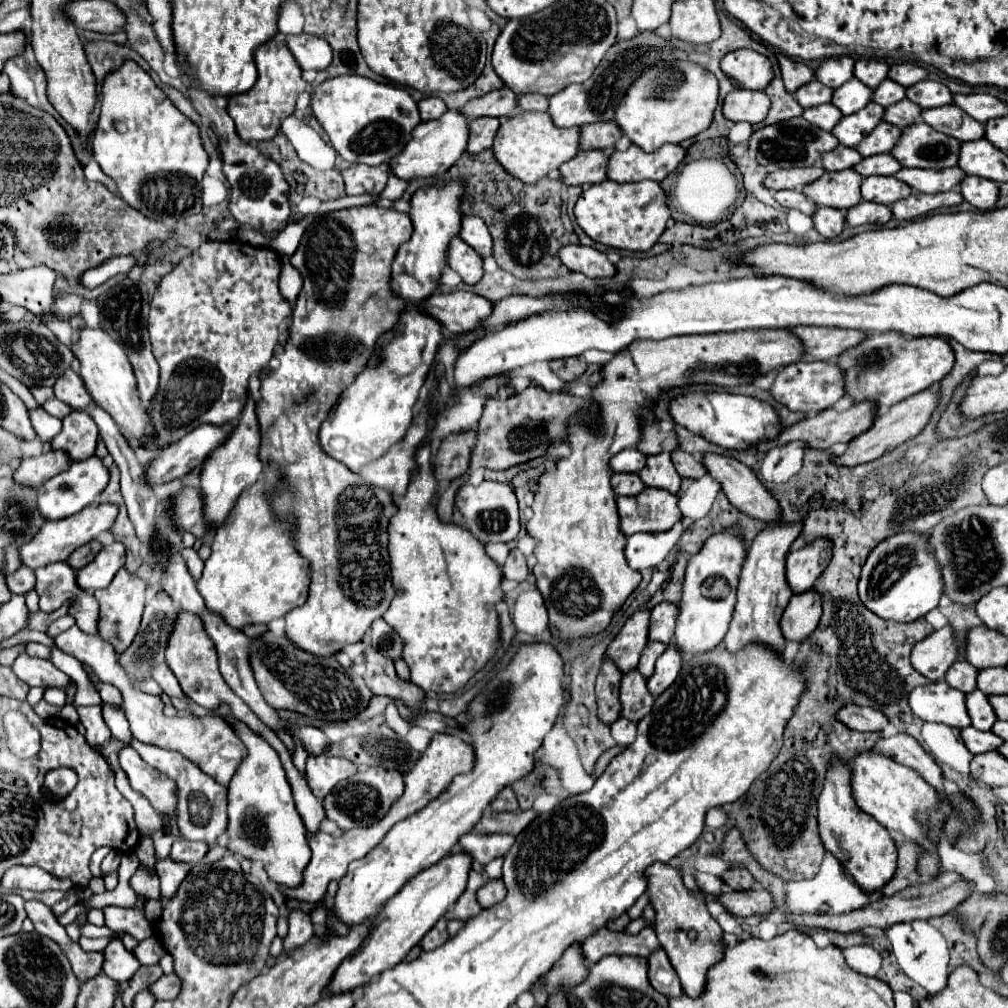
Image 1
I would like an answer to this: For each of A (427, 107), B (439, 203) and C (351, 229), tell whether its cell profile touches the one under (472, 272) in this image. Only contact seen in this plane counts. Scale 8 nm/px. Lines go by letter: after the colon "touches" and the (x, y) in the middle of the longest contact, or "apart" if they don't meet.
A: apart
B: touches (447, 249)
C: apart

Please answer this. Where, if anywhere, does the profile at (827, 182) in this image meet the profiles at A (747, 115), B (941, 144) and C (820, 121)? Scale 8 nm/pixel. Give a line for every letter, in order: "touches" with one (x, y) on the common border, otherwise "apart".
A: apart
B: apart
C: apart

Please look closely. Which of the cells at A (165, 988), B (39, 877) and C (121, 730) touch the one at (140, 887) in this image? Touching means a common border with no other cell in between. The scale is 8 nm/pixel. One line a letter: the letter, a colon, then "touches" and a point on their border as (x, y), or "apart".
A: apart
B: apart
C: apart

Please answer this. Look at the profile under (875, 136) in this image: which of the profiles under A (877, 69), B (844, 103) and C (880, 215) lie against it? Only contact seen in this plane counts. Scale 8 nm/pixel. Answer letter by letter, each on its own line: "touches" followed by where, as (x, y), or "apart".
A: apart
B: apart
C: apart

